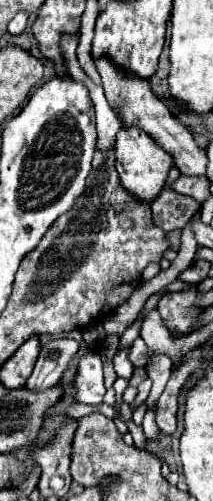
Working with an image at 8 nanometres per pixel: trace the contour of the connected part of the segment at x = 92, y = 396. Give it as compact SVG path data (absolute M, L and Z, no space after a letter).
M90 352L80 360L78 376L74 380L78 390L78 402L82 404L102 404L104 398L103 363L100 354Z

